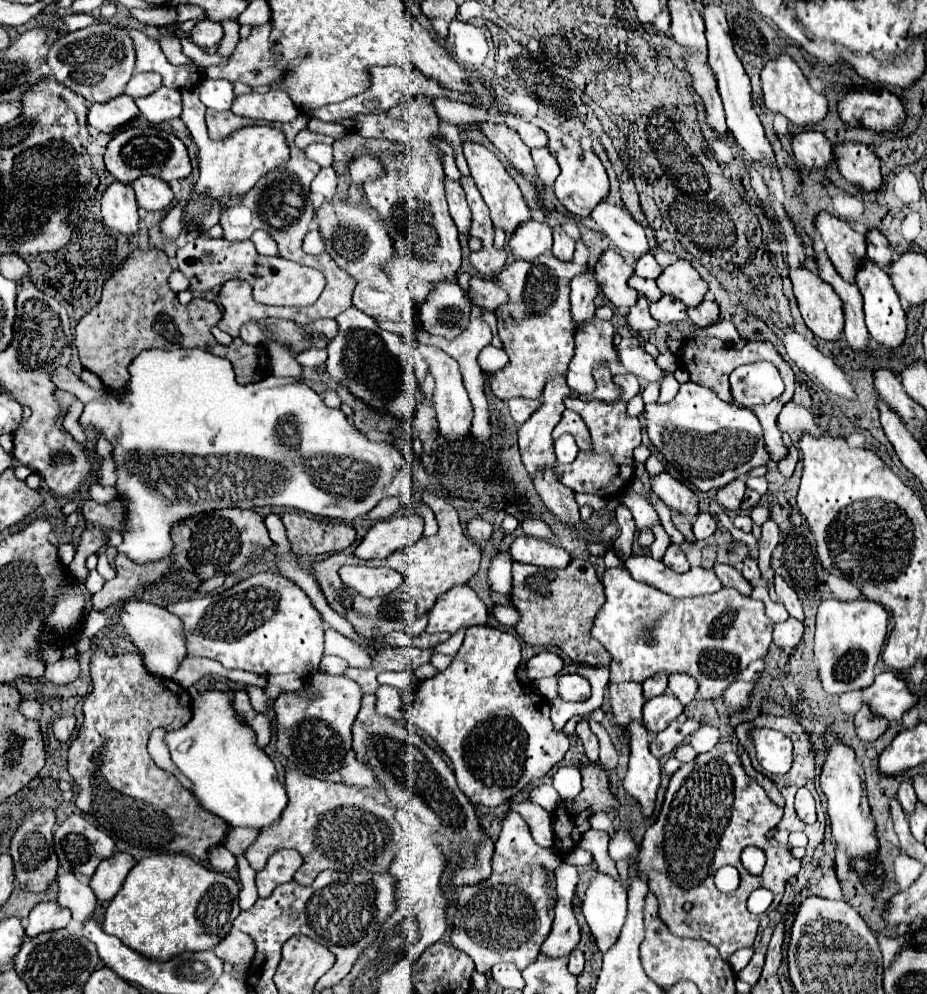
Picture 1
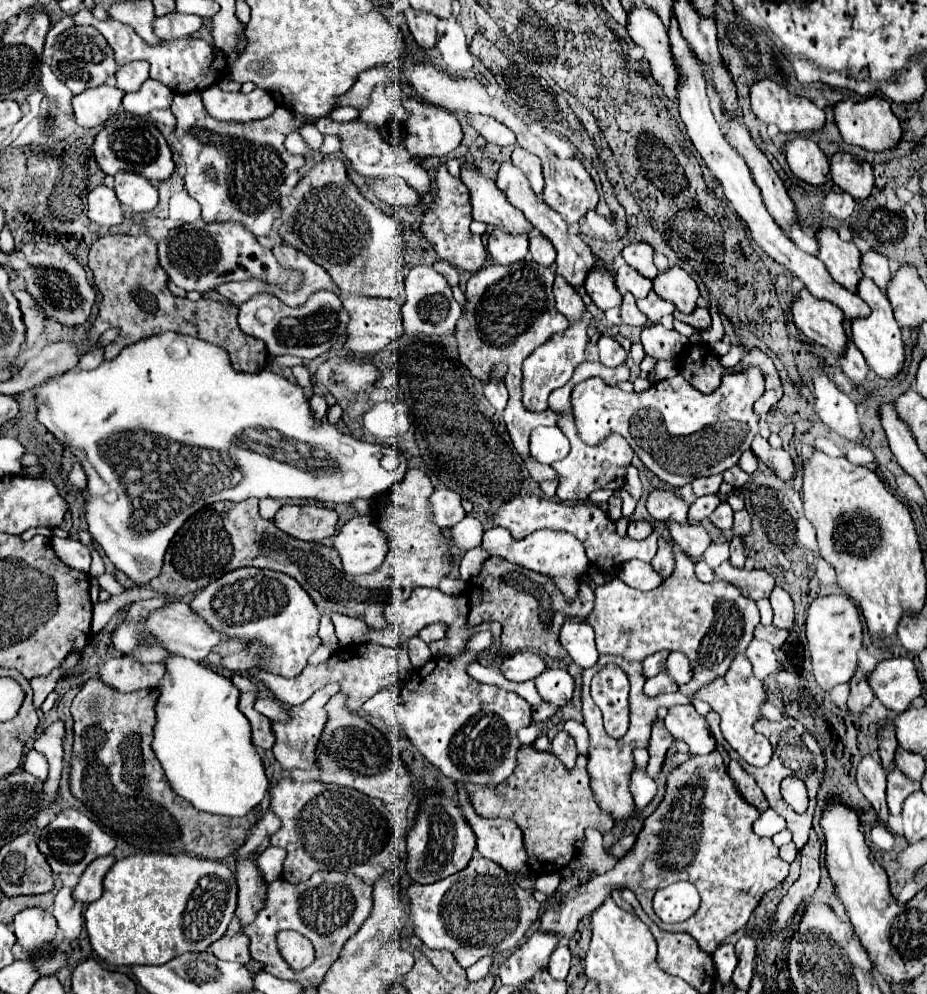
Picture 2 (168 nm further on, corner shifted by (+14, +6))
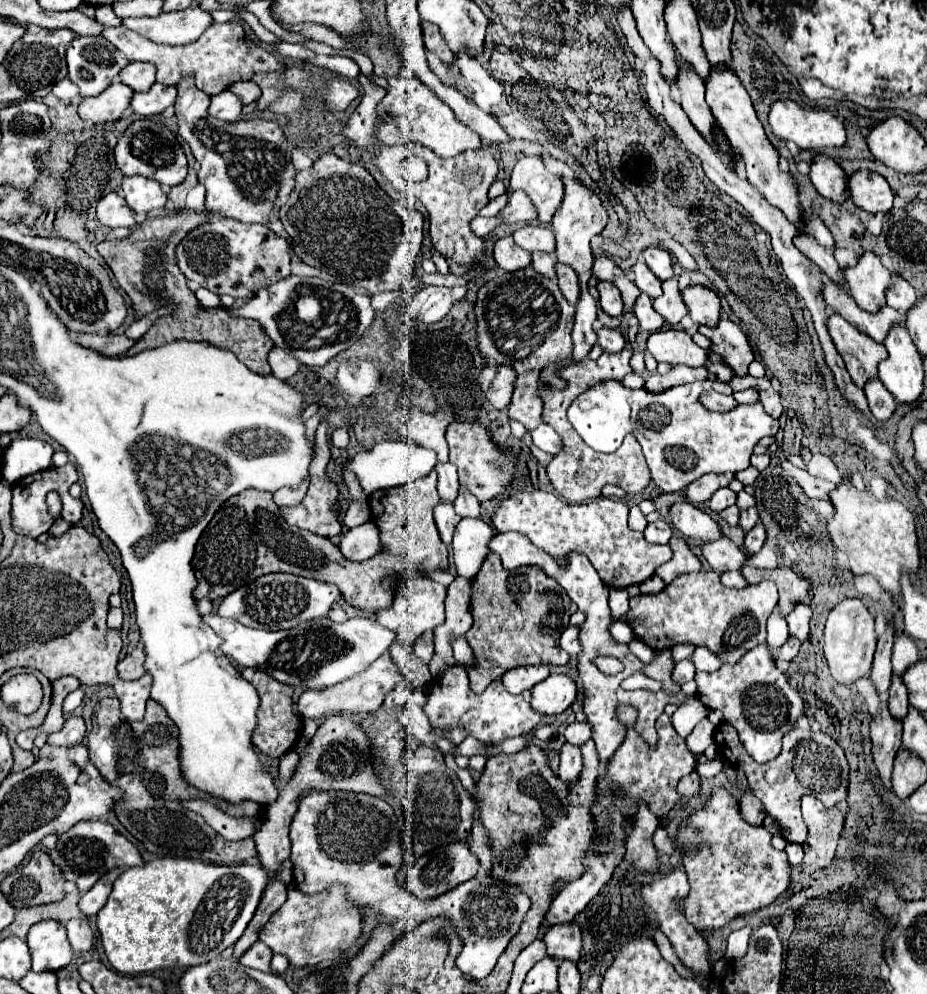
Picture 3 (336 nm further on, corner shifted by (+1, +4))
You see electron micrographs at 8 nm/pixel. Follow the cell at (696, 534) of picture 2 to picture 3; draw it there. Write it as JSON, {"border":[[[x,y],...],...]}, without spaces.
{"border":[[[720,536],[714,542],[702,544],[702,556],[708,560],[708,564],[714,568],[714,572],[740,570],[740,566],[746,560],[746,552],[736,548],[736,544],[726,536]]]}

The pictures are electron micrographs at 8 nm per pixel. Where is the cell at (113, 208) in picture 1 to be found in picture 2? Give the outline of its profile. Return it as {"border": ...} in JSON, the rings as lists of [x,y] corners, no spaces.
{"border":[[[101,184],[93,192],[89,192],[87,216],[91,222],[97,222],[101,226],[115,226],[123,222],[123,210],[113,188]]]}

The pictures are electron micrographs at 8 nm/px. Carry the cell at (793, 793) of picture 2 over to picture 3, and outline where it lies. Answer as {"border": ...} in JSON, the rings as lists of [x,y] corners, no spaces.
{"border":[[[802,796],[802,816],[808,826],[802,863],[814,863],[827,868],[834,858],[838,838],[844,826],[844,814],[838,808],[824,808],[814,796]]]}

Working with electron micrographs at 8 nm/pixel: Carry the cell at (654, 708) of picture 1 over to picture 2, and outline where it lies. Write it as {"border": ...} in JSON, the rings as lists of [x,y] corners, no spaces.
{"border":[[[661,672],[645,682],[645,694],[663,694],[663,692],[675,692],[677,684],[673,678],[669,678],[667,672]]]}

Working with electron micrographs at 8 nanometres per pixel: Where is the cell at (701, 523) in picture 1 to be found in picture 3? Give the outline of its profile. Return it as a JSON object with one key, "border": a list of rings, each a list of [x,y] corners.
{"border":[[[720,488],[712,498],[710,498],[710,510],[714,512],[722,512],[724,508],[736,504],[736,492],[732,492],[730,488]]]}

